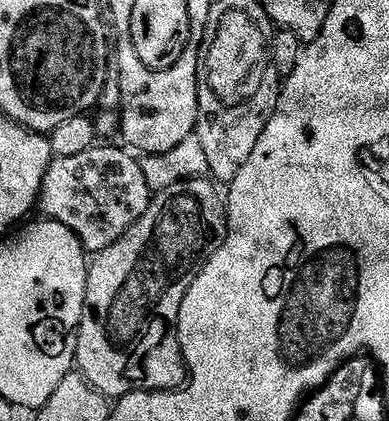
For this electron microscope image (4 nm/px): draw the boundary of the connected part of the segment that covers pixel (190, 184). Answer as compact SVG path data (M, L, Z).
M196 178L169 186L154 195L135 227L90 261L83 327L77 338L75 363L83 379L106 398L128 396L131 392L175 390L184 383L185 361L179 347L181 302L185 302L189 286L203 272L209 258L226 248L228 238L227 228L220 227L225 216L225 200L214 186L210 179Z

